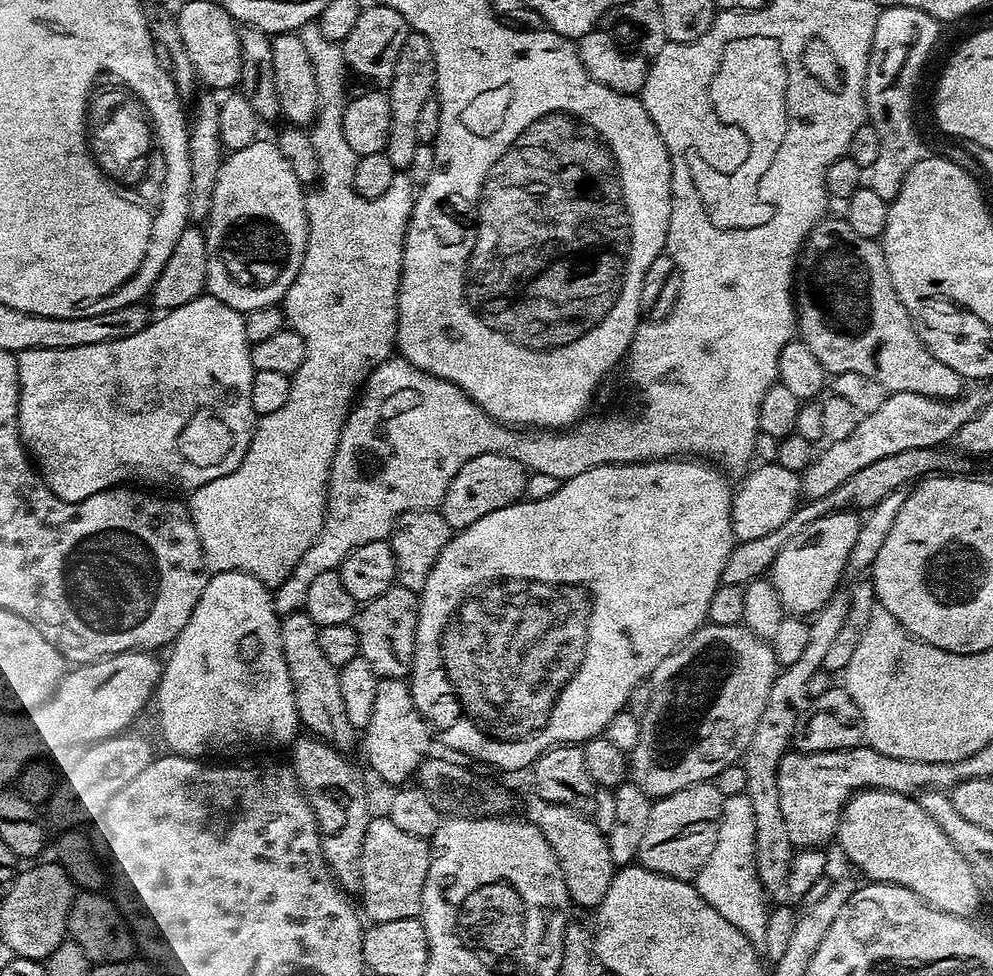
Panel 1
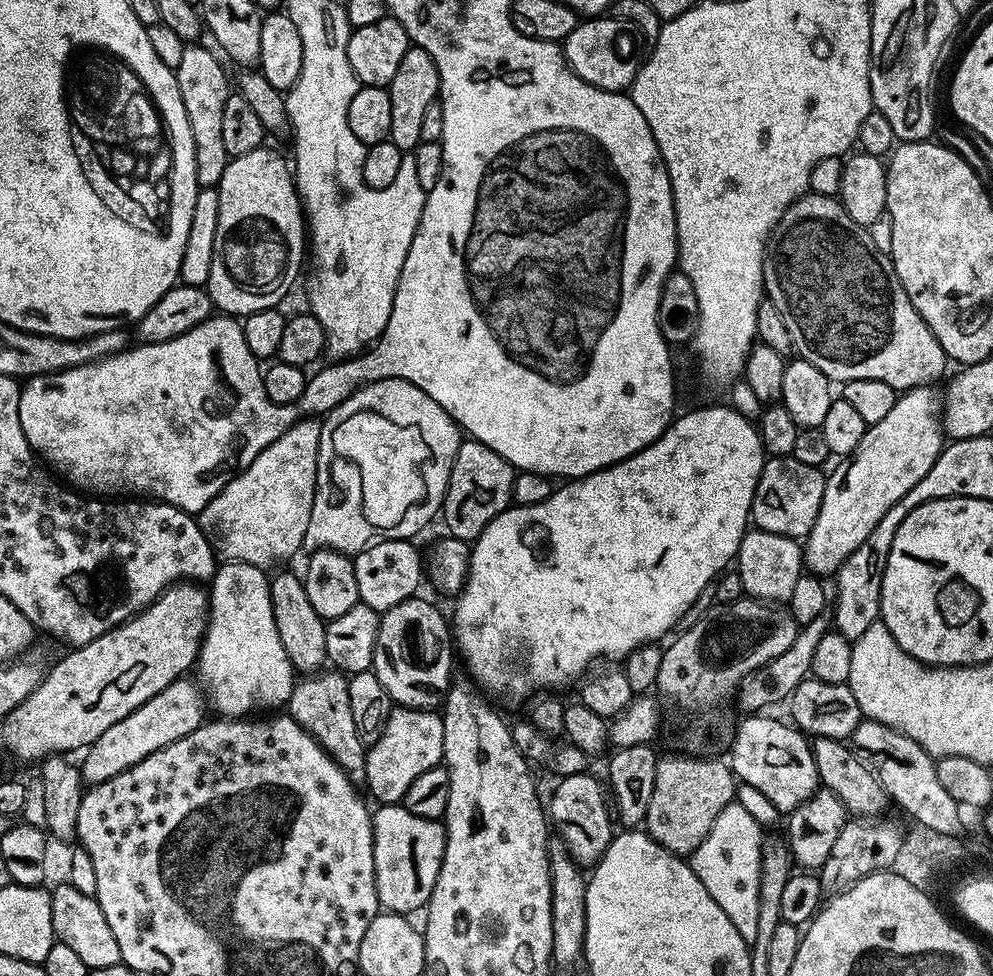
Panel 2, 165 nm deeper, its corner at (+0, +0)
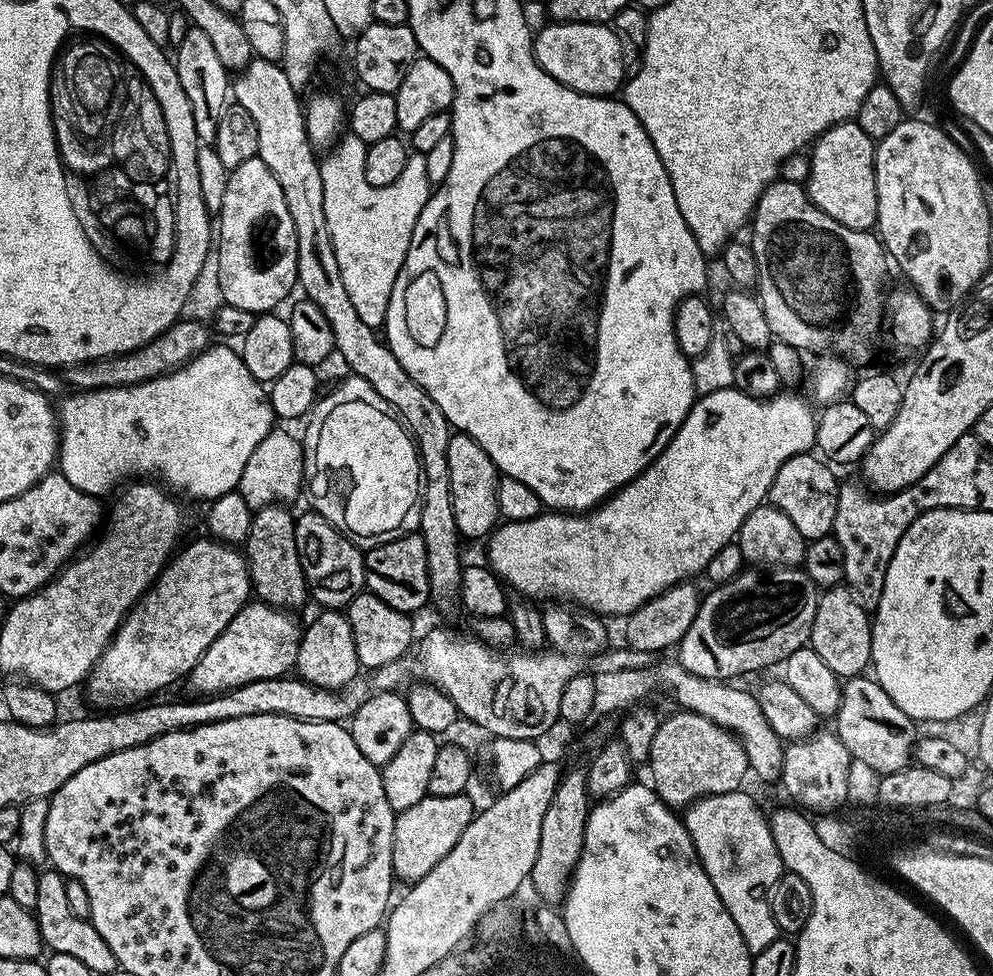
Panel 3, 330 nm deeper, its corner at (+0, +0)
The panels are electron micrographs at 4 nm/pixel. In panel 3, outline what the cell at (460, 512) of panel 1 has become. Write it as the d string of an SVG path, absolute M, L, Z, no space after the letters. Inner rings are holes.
M456 432L446 446L446 466L450 470L450 494L454 502L454 522L465 541L487 537L501 519L498 510L498 482L501 473L496 463L474 438Z

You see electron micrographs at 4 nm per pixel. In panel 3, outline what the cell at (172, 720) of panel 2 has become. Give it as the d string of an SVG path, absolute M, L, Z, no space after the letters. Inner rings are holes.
M249 602L238 610L238 614L210 642L210 646L198 658L186 677L186 684L200 698L219 696L231 688L246 686L255 680L278 678L289 675L295 669L300 645L301 625L296 625L295 615L283 608L274 608L263 602Z

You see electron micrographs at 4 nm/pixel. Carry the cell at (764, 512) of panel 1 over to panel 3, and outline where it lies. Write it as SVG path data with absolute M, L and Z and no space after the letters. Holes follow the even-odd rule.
M805 454L790 458L782 466L782 470L774 474L768 500L775 508L782 510L782 514L786 514L790 522L794 522L798 534L802 534L805 541L811 542L831 533L840 493L840 484L831 470L833 471L819 455Z

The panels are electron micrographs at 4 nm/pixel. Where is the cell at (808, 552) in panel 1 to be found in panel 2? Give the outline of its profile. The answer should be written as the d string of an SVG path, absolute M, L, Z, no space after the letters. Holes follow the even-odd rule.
M932 386L909 388L907 392L897 395L894 402L894 410L890 410L890 414L886 414L886 418L882 418L882 422L874 422L867 425L862 434L862 442L858 442L856 449L837 463L840 465L832 473L830 471L827 473L824 481L824 493L822 494L822 506L818 510L818 518L802 544L804 563L809 573L821 578L831 577L842 566L842 562L846 562L846 558L850 558L850 554L854 554L854 550L858 550L858 546L862 546L862 542L866 542L866 538L870 535L870 530L874 530L874 526L878 526L882 514L886 514L886 510L890 510L890 506L894 506L902 497L910 494L910 490L914 490L914 486L918 482L922 482L922 478L926 478L926 473L929 472L930 466L934 466L934 462L943 452L946 443L944 425L942 423L942 396L939 391L935 392L934 389L935 387Z

